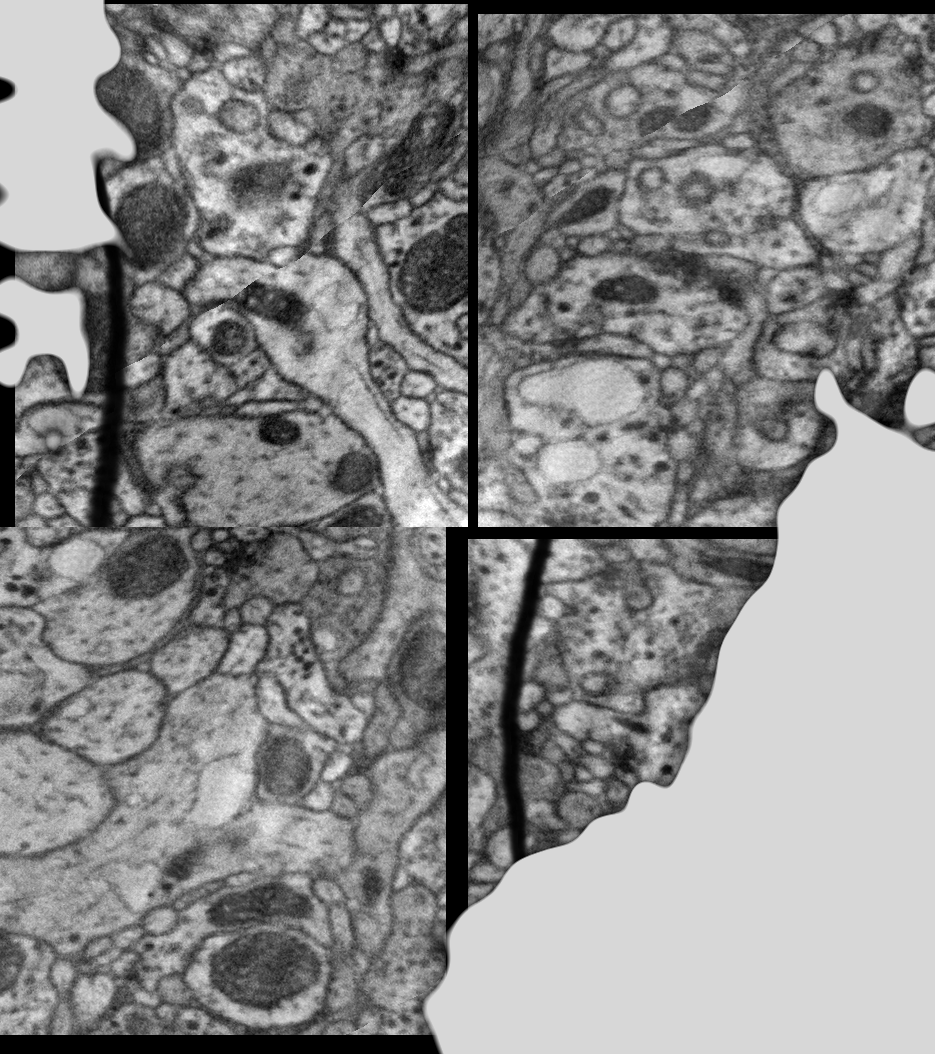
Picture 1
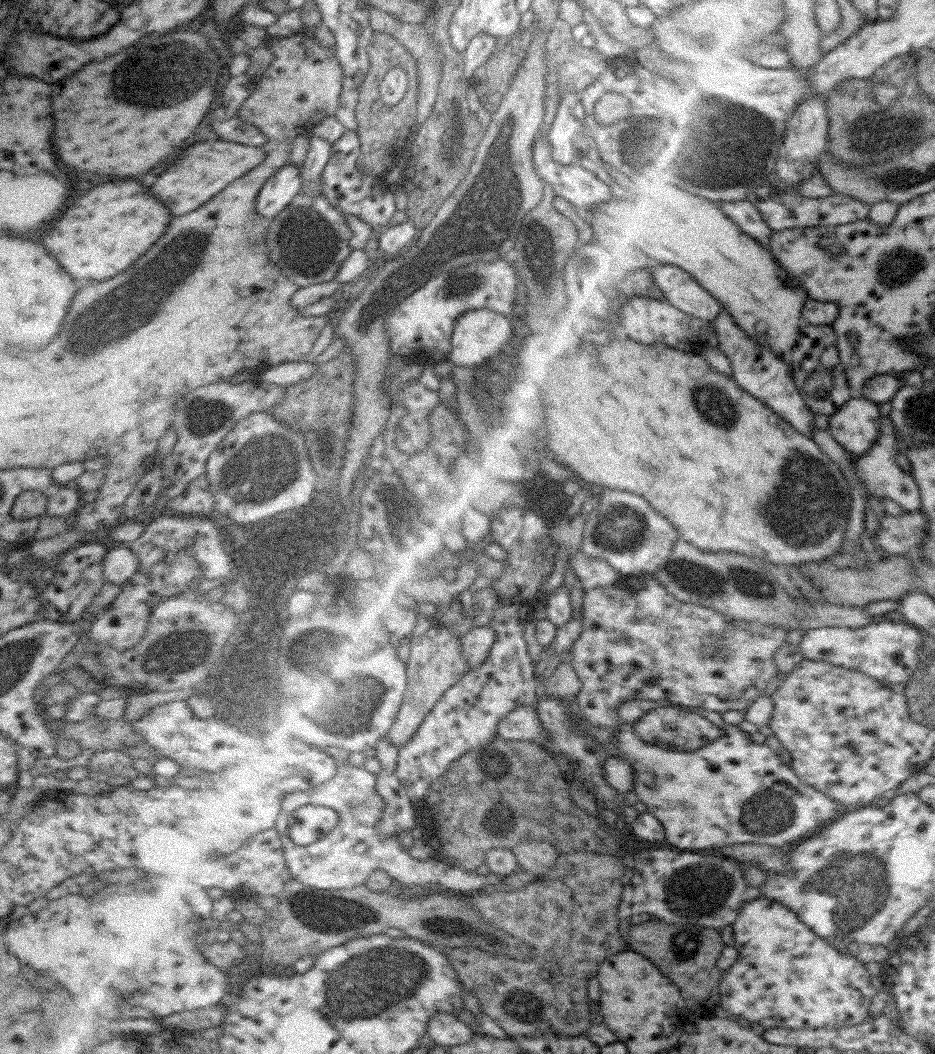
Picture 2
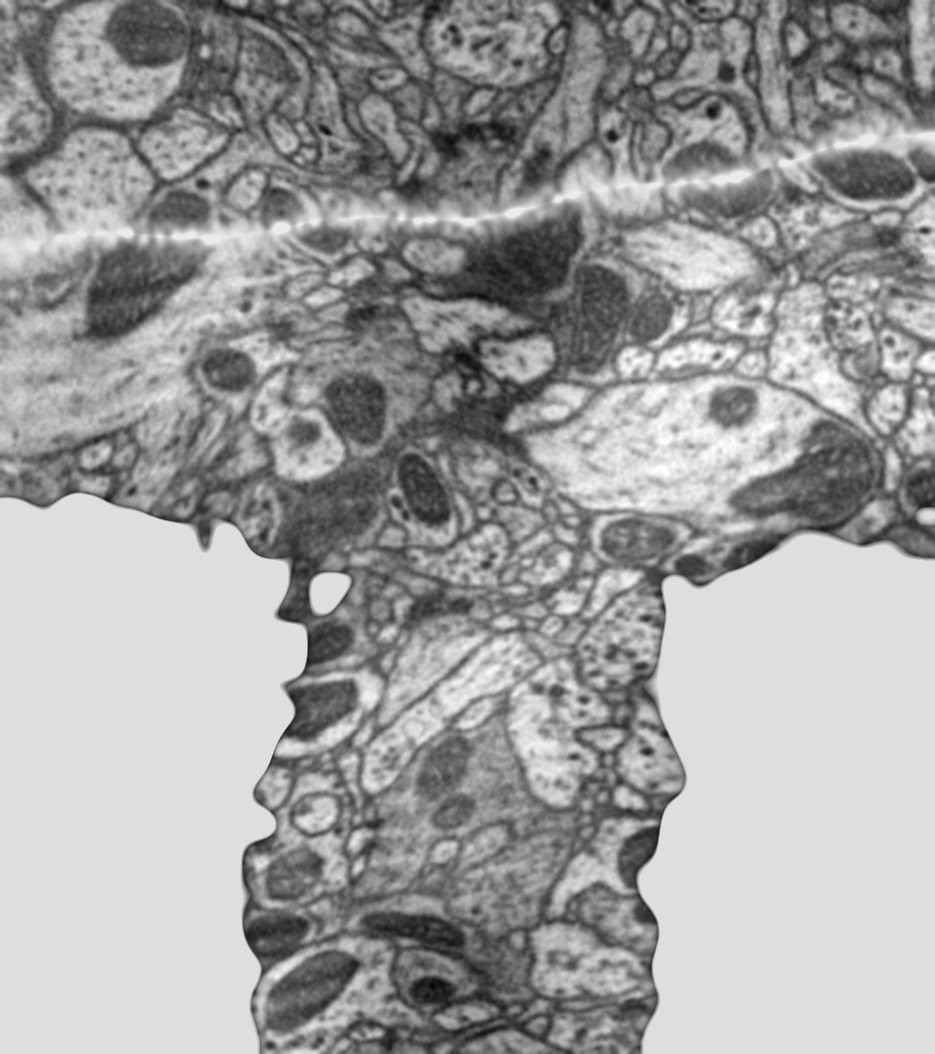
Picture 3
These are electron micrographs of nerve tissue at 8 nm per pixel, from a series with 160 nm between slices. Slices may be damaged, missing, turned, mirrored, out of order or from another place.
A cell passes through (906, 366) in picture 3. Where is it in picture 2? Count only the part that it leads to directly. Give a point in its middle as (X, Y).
(891, 277)

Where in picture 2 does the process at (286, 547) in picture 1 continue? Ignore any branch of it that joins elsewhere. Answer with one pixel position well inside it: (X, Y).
(196, 311)

